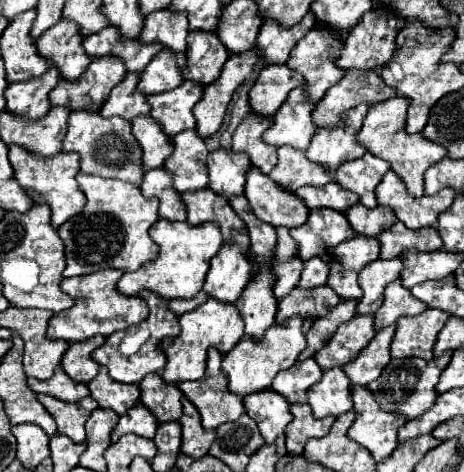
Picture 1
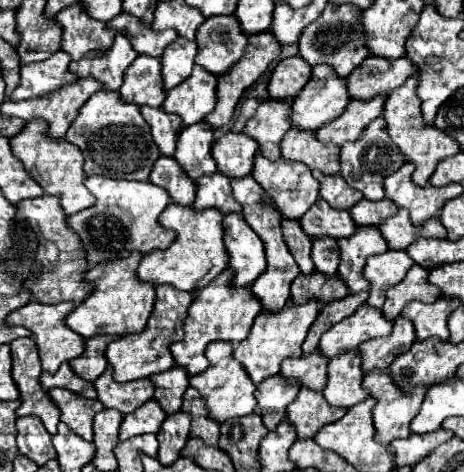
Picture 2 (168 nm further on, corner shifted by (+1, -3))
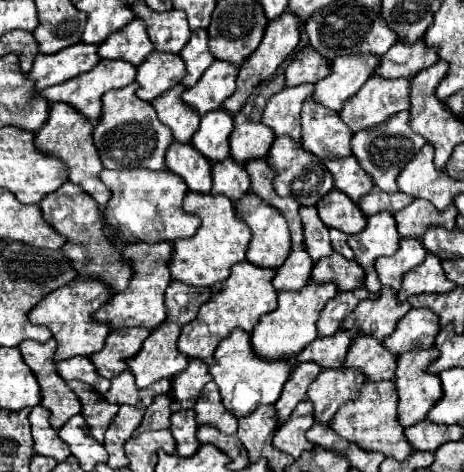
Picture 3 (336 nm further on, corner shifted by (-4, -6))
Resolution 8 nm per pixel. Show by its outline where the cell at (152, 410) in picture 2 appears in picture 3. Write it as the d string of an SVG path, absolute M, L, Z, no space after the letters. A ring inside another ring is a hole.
M157 396L153 404L145 410L145 416L139 424L139 428L133 432L133 436L139 436L145 430L165 430L169 428L169 416L171 416L171 396Z

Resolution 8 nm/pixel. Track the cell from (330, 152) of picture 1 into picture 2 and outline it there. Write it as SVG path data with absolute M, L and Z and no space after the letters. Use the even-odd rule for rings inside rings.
M374 97L370 101L350 101L340 117L328 121L322 129L318 129L318 139L324 143L336 143L342 147L346 141L356 141L364 127L382 115L386 97Z

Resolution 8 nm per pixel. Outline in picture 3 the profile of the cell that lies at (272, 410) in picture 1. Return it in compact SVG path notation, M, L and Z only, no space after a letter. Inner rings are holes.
M295 364L295 368L291 370L285 386L283 386L283 392L279 396L279 400L275 402L275 410L277 410L277 418L279 422L287 422L291 412L295 410L295 406L305 400L307 396L307 388L309 384L315 380L315 376L321 372L321 368L317 364Z

